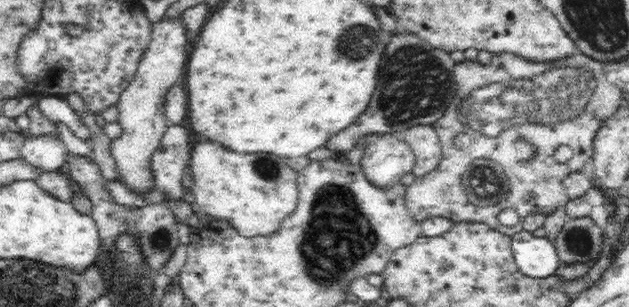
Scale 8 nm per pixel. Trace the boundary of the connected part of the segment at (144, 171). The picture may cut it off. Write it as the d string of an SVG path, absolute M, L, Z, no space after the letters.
M165 17L154 24L154 32L145 50L141 62L138 64L133 80L120 95L117 102L119 116L117 124L121 124L121 136L111 139L109 152L115 160L115 174L117 182L126 187L131 195L145 198L147 194L155 192L157 179L153 173L152 154L158 149L160 138L165 134L169 123L164 113L164 105L169 88L177 85L185 70L185 46L189 43L185 26L180 19Z

